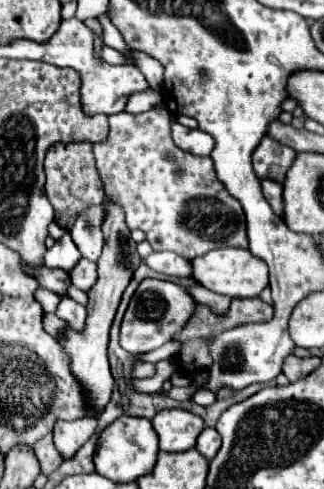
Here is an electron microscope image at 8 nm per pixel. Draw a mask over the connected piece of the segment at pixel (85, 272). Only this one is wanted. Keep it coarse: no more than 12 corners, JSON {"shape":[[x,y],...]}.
{"shape":[[86,260],[70,270],[70,280],[82,292],[94,284],[96,264]]}

